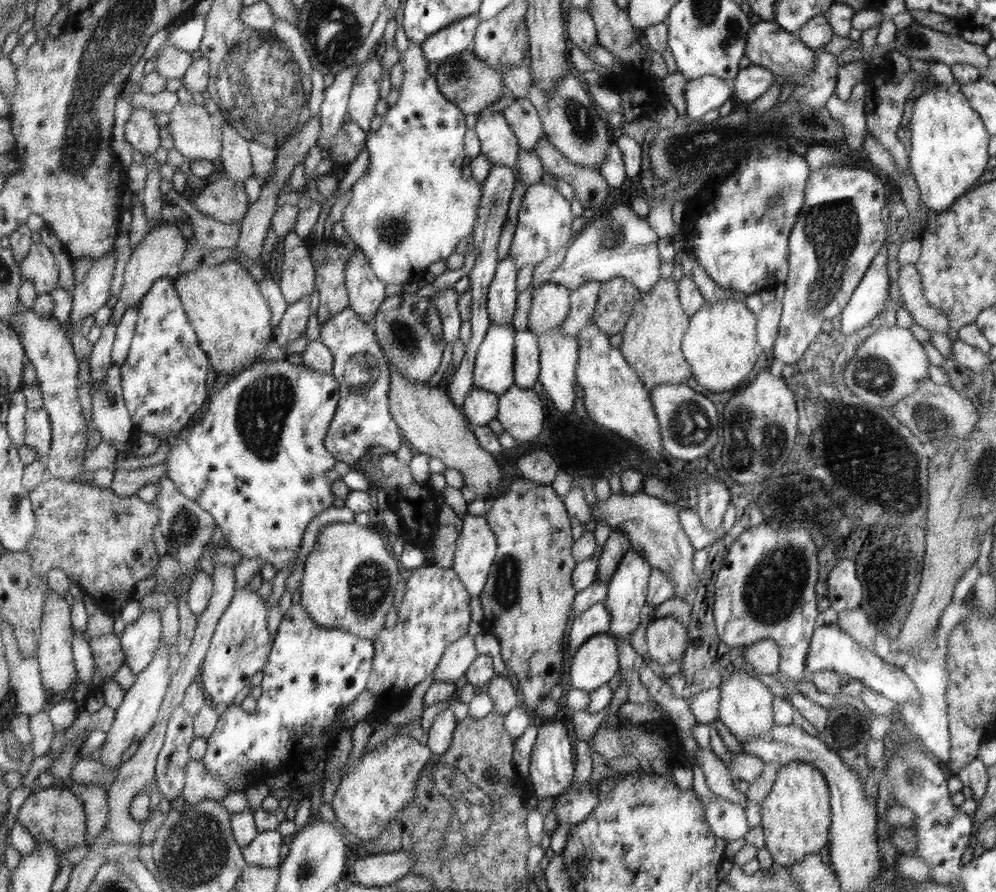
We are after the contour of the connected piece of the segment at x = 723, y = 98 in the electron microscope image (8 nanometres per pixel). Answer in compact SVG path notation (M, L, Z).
M713 74L688 81L684 86L688 118L697 122L707 112L716 108L720 109L733 94L727 83L723 81L723 78L718 78Z

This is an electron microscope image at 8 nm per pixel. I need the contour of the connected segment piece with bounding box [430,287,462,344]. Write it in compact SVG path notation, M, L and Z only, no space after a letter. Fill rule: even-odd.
M454 288L438 291L434 297L430 298L437 308L439 317L443 326L443 337L448 344L458 342L460 336L460 312L458 312L458 294L454 292Z

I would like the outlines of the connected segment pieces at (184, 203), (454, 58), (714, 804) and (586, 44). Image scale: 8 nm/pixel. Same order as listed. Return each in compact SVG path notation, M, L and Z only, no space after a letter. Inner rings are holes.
M173 188L163 195L163 199L168 204L171 202L171 204L180 206L182 212L188 216L194 232L194 243L188 243L185 256L176 273L182 274L198 267L202 261L207 260L204 254L213 248L236 246L238 237L241 236L240 222L226 224L218 222L209 214L202 214L201 210L198 210L182 193L177 193Z
M465 51L450 56L440 64L435 75L438 90L450 101L460 108L466 115L480 115L489 105L500 100L505 93L502 74L494 70L471 51Z
M726 799L704 800L701 805L705 810L705 821L716 838L732 842L748 834L750 826L743 806Z
M570 6L566 22L568 22L566 28L568 28L570 40L582 50L584 55L588 55L588 51L598 43L595 23L590 14L588 14L588 11Z

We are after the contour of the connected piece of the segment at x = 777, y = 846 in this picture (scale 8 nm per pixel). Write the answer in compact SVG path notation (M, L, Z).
M794 761L779 768L770 794L761 804L761 825L765 834L765 847L772 855L773 862L780 864L780 867L788 869L795 862L822 852L826 846L828 826L832 826L828 785L822 771L810 764Z

